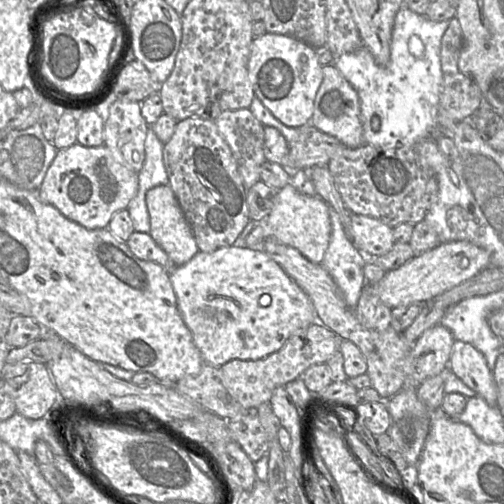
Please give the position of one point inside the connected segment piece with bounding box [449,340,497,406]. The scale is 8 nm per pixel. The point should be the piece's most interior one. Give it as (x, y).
(466, 362)

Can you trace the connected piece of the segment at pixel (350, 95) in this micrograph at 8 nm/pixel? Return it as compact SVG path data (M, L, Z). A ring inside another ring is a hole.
M334 64L323 66L322 72L323 80L314 100L310 123L319 131L337 138L345 147L358 148L364 143L358 94Z

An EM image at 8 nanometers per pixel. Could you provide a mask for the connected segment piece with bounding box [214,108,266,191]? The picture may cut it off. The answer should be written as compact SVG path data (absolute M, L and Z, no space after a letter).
M249 108L226 110L215 120L219 133L236 160L246 191L260 181L264 155L264 125Z

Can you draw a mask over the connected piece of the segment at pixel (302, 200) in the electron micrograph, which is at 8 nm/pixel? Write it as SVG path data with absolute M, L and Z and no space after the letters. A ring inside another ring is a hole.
M290 183L278 189L273 207L267 215L270 236L297 249L313 263L321 264L331 235L330 208L317 195L305 195Z

